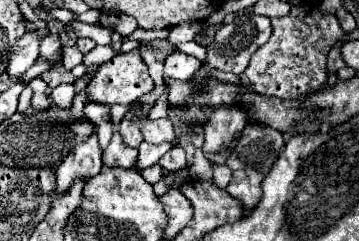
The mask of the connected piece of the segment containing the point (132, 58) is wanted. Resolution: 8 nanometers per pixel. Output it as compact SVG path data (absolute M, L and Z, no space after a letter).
M120 53L98 67L88 85L88 99L104 105L132 105L154 87L140 53Z

